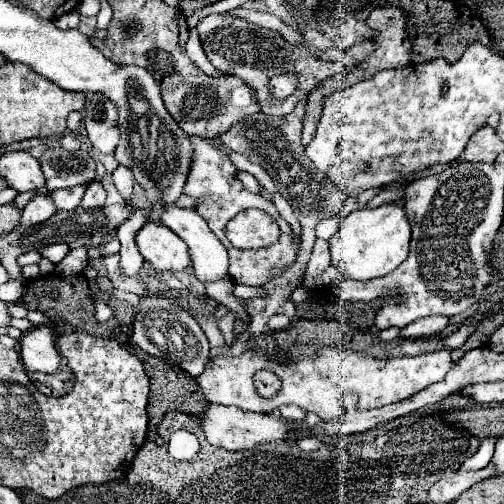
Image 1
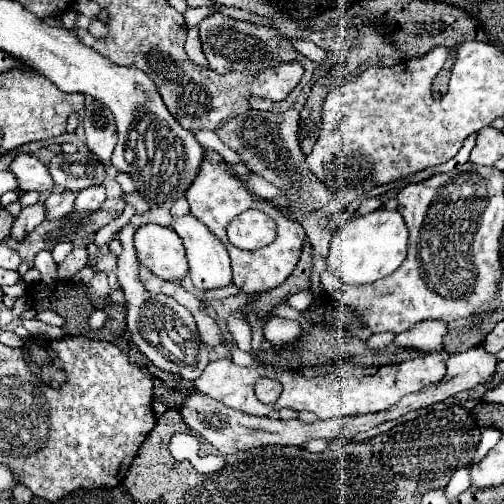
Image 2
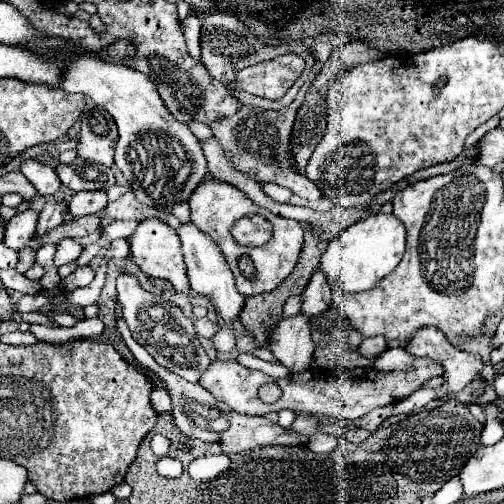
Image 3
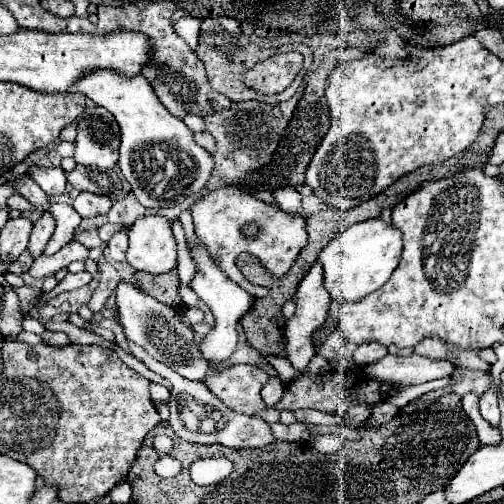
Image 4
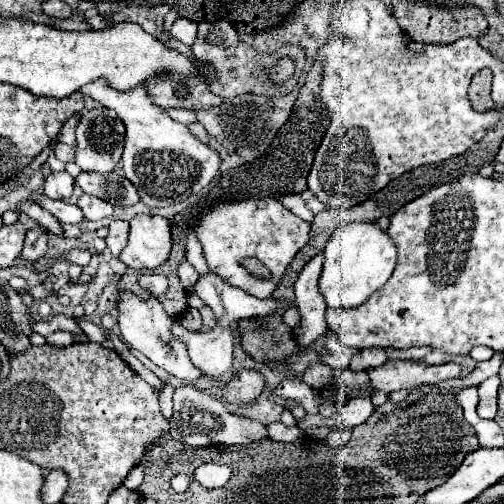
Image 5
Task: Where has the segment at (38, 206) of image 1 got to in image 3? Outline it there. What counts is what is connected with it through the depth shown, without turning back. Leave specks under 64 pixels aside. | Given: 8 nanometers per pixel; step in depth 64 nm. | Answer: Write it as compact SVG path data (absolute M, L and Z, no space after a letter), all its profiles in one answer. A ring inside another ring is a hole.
M24 210L18 212L8 224L6 224L6 234L4 234L4 244L8 248L20 250L28 240L34 236L38 224L38 212L36 210Z

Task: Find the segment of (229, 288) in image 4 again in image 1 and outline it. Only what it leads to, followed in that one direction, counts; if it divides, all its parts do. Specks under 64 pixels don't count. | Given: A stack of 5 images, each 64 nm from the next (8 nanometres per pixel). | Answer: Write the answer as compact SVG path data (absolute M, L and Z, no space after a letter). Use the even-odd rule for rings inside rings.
M160 202L160 220L164 226L168 226L172 232L176 232L190 248L190 256L192 256L192 264L196 270L196 276L200 282L214 282L220 280L224 274L228 274L228 254L226 248L220 244L220 240L216 240L216 236L212 234L212 230L208 228L206 220L194 210L194 208L180 208L176 202Z

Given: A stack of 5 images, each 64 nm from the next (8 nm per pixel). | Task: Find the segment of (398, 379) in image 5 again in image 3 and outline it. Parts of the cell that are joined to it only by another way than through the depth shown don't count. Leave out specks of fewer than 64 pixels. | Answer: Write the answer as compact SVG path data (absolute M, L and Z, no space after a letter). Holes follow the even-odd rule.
M390 348L374 362L372 368L374 370L384 370L384 372L388 372L388 370L406 370L406 368L410 368L414 364L414 360L416 358L412 354L408 354L406 350Z

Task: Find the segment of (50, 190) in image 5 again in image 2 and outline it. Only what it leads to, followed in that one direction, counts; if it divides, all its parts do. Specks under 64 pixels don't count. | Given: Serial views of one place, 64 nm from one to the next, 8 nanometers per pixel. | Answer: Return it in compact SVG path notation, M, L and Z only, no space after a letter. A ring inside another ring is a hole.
M16 154L16 158L10 162L8 170L16 176L18 188L22 192L30 192L30 190L50 192L54 188L52 176L48 176L46 166L30 154Z

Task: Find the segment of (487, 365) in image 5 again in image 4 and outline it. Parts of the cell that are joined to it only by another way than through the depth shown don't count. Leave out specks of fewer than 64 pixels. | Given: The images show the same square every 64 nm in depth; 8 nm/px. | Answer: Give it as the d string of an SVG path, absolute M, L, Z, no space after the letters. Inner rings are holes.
M447 377L441 379L428 381L419 385L410 386L404 389L396 390L391 394L386 401L396 405L398 408L403 408L409 404L409 402L414 401L416 398L420 397L424 393L434 391L447 386Z

